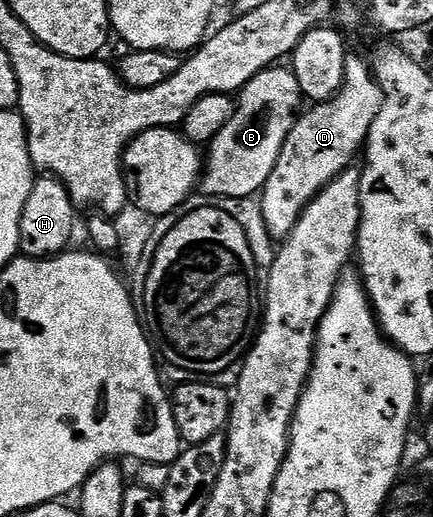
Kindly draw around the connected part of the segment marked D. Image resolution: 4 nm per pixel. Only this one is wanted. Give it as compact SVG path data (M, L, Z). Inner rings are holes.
M356 55L346 59L346 71L342 87L329 99L311 106L312 110L301 112L297 117L286 143L282 147L282 155L278 155L278 163L274 163L274 171L270 171L270 179L266 179L263 189L258 194L262 207L262 219L266 223L266 231L273 239L283 239L294 231L294 223L302 215L302 211L321 191L326 188L340 173L353 164L352 156L361 152L368 140L368 132L384 102L382 91L372 73L372 66Z

